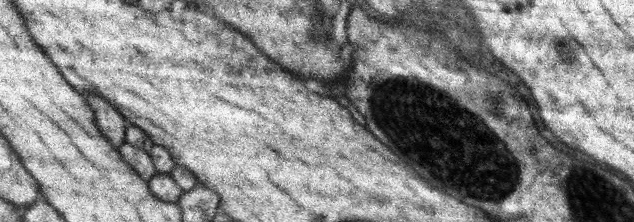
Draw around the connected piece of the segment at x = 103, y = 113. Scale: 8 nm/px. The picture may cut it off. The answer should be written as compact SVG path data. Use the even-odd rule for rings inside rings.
M87 95L87 101L91 109L95 111L99 131L103 131L103 135L107 135L107 139L111 139L115 147L121 147L121 144L125 142L125 129L127 129L123 115L99 95Z

